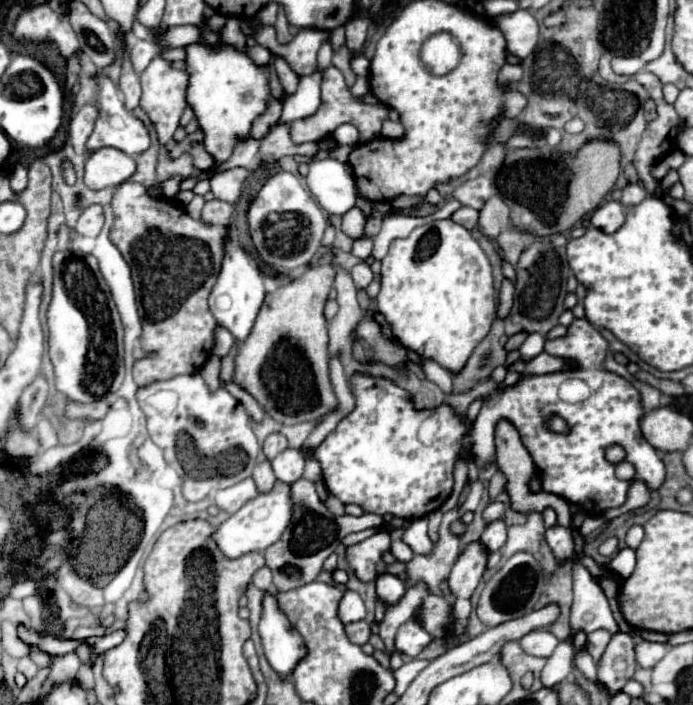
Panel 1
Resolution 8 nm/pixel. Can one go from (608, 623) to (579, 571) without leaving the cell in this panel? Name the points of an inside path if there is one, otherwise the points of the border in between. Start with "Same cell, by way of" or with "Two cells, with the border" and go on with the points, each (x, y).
Same cell, by way of (590, 597)

